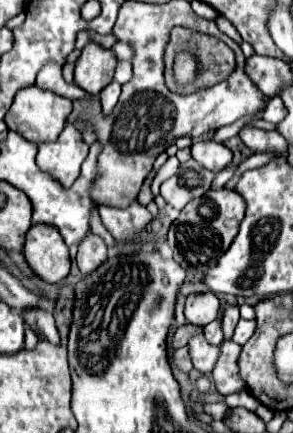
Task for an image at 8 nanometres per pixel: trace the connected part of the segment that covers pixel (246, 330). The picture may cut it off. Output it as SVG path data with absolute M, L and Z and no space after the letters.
M241 320L241 322L237 324L237 328L235 328L233 340L235 340L237 344L241 344L241 346L243 346L243 344L253 336L255 326L257 326L257 322L255 322L255 320Z

